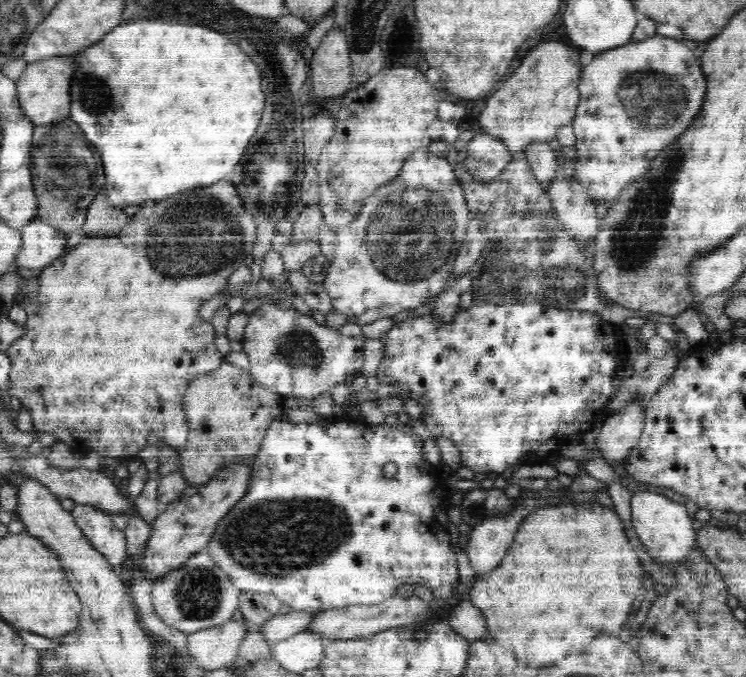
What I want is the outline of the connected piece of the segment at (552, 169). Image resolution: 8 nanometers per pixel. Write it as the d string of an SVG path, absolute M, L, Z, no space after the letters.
M548 142L530 144L522 155L529 161L532 173L542 188L548 188L554 179L561 177L563 168L558 165L557 154Z

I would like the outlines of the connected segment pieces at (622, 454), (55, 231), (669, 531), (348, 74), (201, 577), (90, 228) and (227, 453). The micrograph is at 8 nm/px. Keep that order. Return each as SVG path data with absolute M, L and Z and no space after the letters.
M628 401L622 408L614 414L607 415L603 421L600 433L596 436L597 450L606 462L614 460L623 464L626 461L632 448L638 444L640 435L644 430L645 408L640 401Z
M36 218L20 228L22 246L16 255L13 270L17 268L43 269L64 254L67 234L55 225Z
M649 491L634 492L631 498L632 522L640 542L646 546L648 554L670 569L682 564L697 547L697 532L692 527L693 519L682 504L668 497Z
M340 29L330 30L322 38L310 68L311 92L318 98L340 99L352 89L353 67L346 36Z
M202 550L184 562L182 568L165 574L152 586L152 603L156 614L172 628L187 634L198 632L214 626L222 626L231 620L232 614L238 610L240 590L218 568L213 558Z
M102 190L94 202L90 202L86 222L83 226L83 234L88 236L116 236L124 226L128 224L128 216L112 206L106 198L106 192Z
M225 360L216 370L195 377L187 386L184 395L183 409L189 426L189 435L187 443L176 449L176 454L179 455L178 464L180 464L177 470L191 486L208 484L208 480L212 480L212 476L216 476L216 472L230 461L255 458L270 425L275 420L284 418L280 406L281 395L256 382L249 369L242 369Z

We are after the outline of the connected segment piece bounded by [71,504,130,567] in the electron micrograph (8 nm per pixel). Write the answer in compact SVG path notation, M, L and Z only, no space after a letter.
M77 504L71 514L84 537L113 567L119 564L127 566L130 558L127 554L125 532L115 528L112 514L85 504Z

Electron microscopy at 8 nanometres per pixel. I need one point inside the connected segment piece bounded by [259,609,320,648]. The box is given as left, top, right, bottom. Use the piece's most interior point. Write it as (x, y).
(282, 626)

